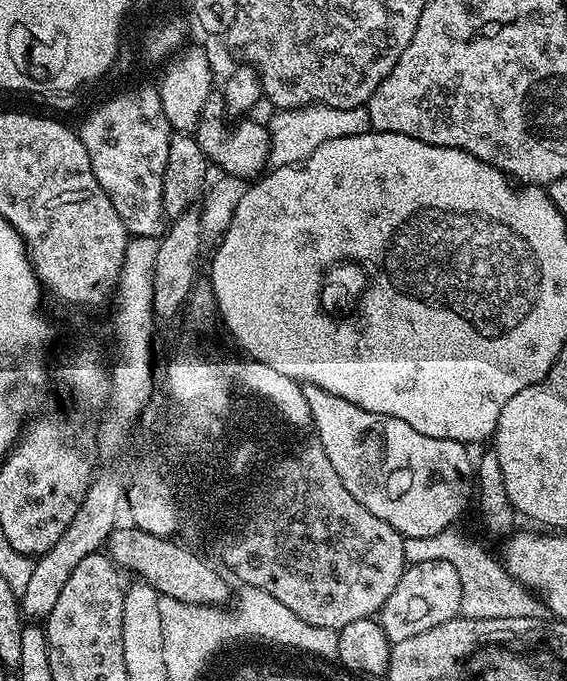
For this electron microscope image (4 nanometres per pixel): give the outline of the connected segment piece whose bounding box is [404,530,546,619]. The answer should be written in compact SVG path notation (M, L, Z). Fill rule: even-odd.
M456 530L439 532L430 538L405 539L404 558L408 564L437 560L454 566L454 570L458 572L458 582L462 582L461 617L466 619L541 619L545 615L544 605L532 595L529 589L523 588L497 559L491 560L478 545L468 544L464 537L456 533Z

